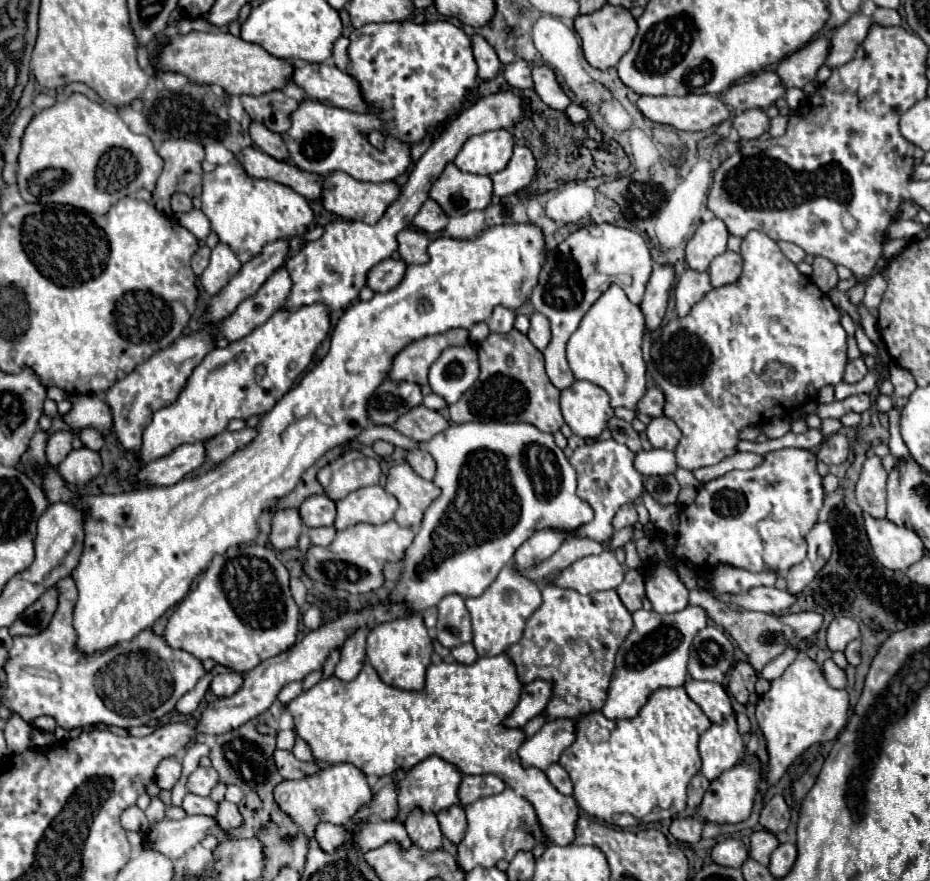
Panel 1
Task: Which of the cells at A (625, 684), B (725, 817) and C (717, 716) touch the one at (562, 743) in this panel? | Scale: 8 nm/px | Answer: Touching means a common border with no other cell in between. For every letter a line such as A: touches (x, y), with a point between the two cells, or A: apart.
A: apart
B: apart
C: apart

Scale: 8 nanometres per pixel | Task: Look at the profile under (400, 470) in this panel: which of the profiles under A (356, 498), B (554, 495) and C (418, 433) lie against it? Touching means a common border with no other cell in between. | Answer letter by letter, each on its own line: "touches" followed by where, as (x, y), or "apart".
A: touches (395, 499)
B: touches (431, 502)
C: apart

